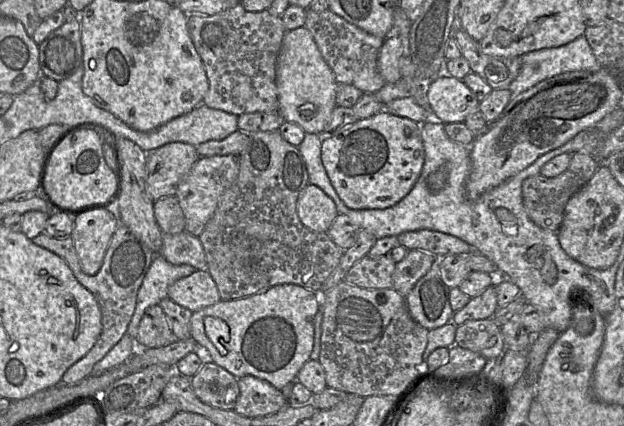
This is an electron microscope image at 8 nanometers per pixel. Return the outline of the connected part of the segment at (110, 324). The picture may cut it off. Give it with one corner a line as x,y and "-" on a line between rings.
119,224
108,245
101,268
95,275
87,275
81,269
71,237
53,238
41,233
31,240
37,246
63,258
78,282
94,295
101,309
102,332
99,339
83,358
68,368
62,377
63,384
74,385
88,377
94,365
103,359
127,332
136,308
138,290
151,265
154,253
127,226

